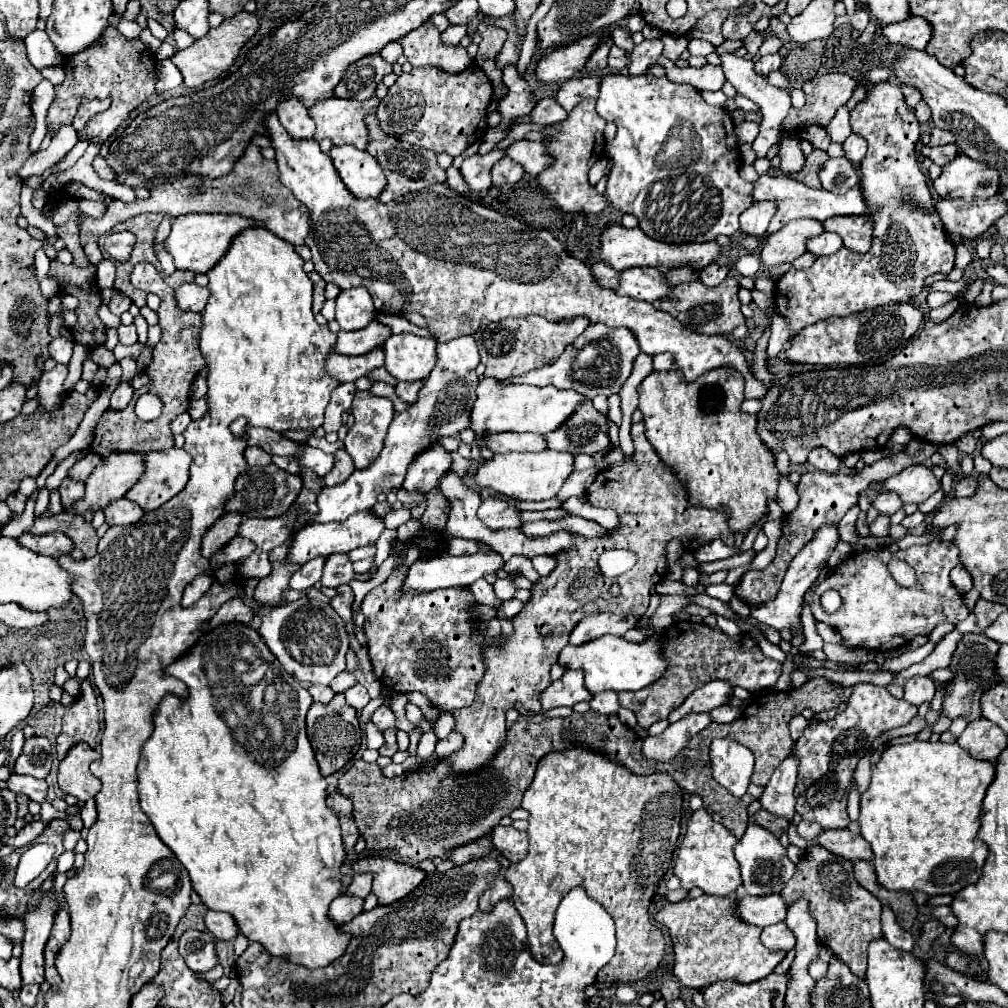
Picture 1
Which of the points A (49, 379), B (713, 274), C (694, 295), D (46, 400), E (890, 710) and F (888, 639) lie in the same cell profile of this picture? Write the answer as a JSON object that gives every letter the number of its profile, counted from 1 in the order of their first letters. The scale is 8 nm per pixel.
{"A":1,"B":2,"C":3,"D":1,"E":4,"F":5}

